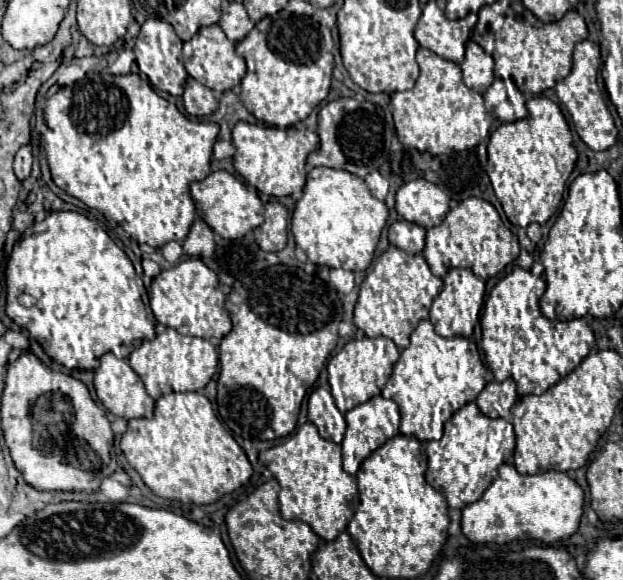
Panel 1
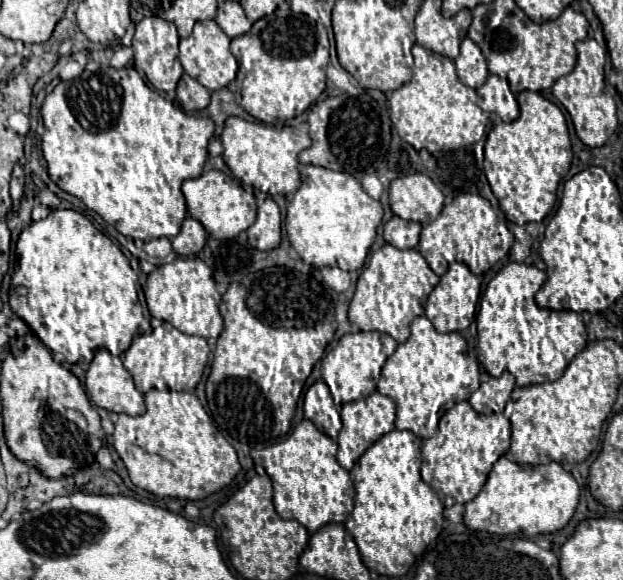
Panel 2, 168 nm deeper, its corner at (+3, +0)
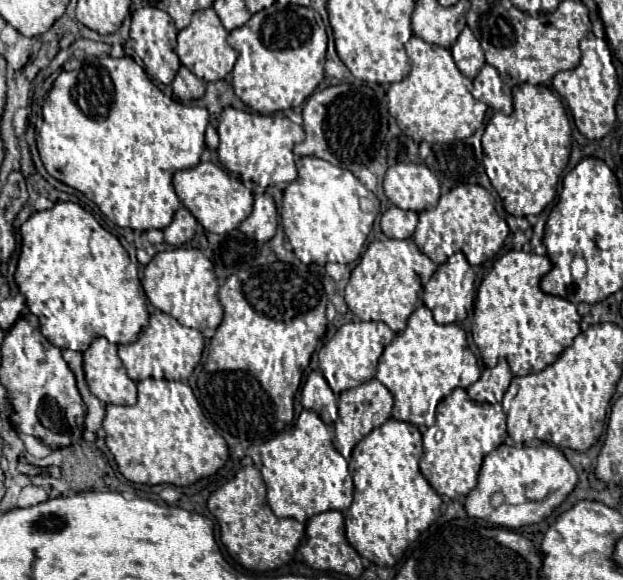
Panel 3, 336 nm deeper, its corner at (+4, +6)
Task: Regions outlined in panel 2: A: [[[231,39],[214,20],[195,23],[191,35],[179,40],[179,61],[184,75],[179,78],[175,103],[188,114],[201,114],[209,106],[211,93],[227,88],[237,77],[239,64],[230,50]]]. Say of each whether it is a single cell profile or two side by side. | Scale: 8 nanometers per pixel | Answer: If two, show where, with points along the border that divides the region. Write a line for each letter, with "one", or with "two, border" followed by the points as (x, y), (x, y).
A: two, border (184, 74), (192, 76), (211, 92)

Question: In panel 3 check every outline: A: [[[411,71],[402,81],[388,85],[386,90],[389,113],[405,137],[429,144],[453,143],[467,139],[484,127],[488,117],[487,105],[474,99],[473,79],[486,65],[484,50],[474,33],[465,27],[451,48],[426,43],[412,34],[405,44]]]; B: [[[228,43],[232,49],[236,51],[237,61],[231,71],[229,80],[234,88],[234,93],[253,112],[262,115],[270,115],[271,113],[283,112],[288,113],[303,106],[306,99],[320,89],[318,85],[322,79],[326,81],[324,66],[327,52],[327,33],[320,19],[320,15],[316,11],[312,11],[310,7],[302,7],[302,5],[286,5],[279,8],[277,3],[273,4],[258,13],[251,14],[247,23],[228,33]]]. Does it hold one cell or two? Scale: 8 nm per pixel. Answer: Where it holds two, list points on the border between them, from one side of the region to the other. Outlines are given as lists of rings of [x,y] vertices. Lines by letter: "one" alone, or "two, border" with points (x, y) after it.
A: two, border (449, 49), (455, 66), (472, 80)
B: one

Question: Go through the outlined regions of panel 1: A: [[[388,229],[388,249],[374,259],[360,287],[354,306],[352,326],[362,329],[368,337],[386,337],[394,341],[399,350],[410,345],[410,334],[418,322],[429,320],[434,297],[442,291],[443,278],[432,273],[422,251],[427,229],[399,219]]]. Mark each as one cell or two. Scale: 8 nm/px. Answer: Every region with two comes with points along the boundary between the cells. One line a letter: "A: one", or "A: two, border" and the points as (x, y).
A: two, border (390, 244), (401, 248), (409, 254), (421, 254)

